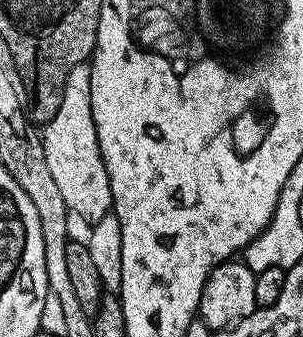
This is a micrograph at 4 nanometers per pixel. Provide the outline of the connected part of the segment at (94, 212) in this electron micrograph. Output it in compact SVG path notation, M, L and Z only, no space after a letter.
M88 62L75 65L71 69L63 93L63 105L59 105L59 113L55 113L52 121L44 124L41 144L43 153L47 157L47 169L51 169L51 177L55 181L55 186L59 188L59 193L63 193L63 201L67 201L67 209L75 210L89 223L94 224L103 221L103 217L110 214L113 198L111 197L111 181L107 177L107 165L101 156L99 137L91 111L91 75L92 69Z

